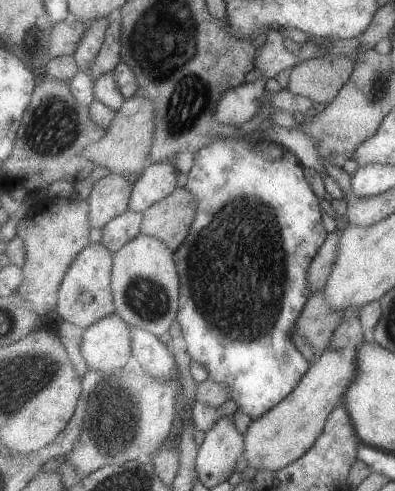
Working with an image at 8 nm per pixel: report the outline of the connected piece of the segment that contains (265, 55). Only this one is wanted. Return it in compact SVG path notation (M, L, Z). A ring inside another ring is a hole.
M270 31L266 36L265 45L257 49L253 61L255 70L261 73L265 81L268 81L285 69L294 68L300 61L297 59L297 54L291 53L285 47L280 32Z

